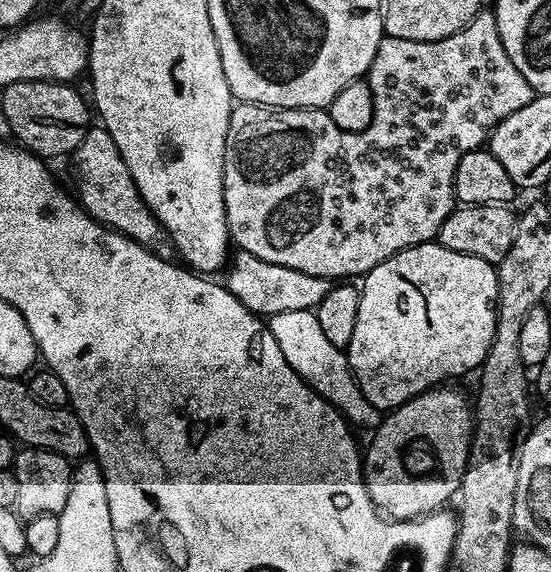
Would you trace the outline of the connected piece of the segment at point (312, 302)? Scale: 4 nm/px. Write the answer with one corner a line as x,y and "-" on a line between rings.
236,248
226,266
225,284
250,313
269,319
281,311
314,310
329,295
332,282
326,277
305,275
305,271
293,271
293,267
281,267
281,263
265,263
249,251

